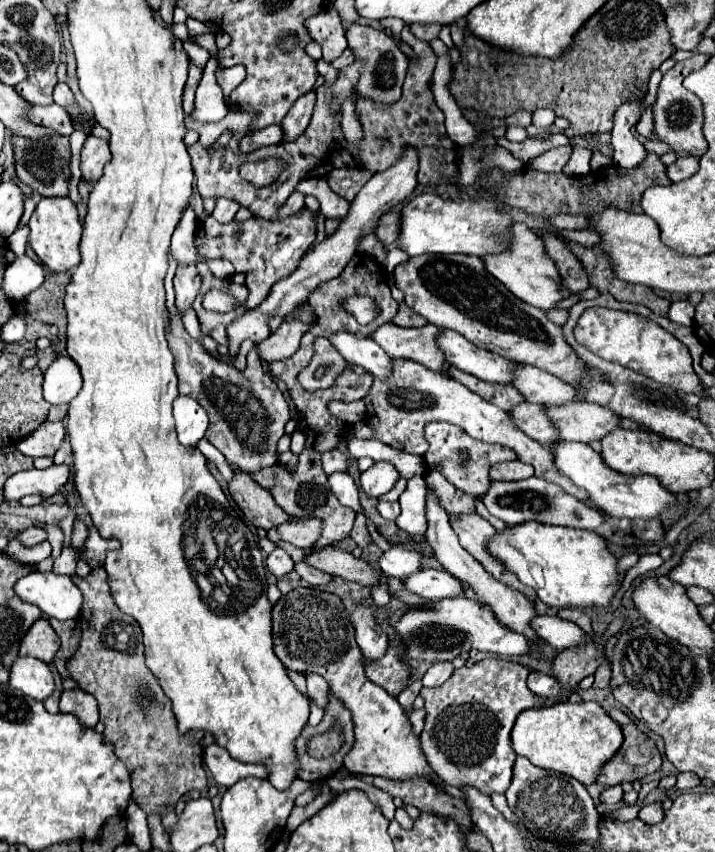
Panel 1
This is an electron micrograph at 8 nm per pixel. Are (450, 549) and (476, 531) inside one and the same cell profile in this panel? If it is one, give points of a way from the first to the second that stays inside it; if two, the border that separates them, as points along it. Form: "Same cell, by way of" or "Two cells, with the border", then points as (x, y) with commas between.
Two cells, with the border (450, 516), (451, 527), (459, 538), (460, 544), (480, 562), (484, 570), (487, 570), (500, 582)

